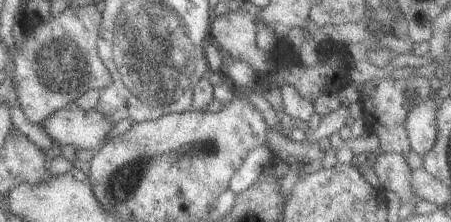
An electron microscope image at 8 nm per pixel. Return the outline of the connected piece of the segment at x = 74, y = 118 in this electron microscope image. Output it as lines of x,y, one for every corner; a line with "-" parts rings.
78,109
57,110
41,126
53,140
53,144
71,145
77,149
101,148
107,141
113,124
97,110
85,112

